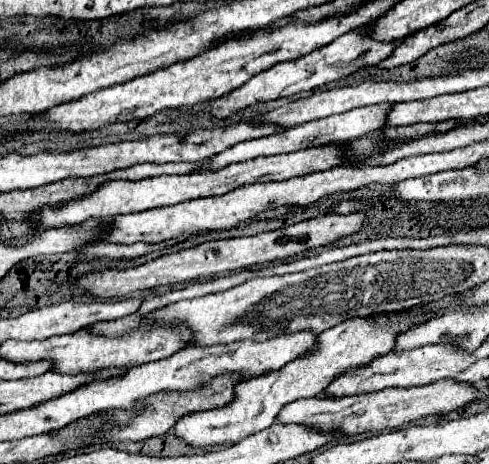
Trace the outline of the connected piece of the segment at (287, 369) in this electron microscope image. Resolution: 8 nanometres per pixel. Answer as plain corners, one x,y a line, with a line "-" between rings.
370,317
346,319
340,325
316,335
316,345
306,355
286,363
278,371
270,371
260,377
252,377
234,387
234,399
218,409
184,415
176,421
176,437
190,447
218,447
234,445
274,423
278,411
296,399
316,397
336,375
358,365
366,365
378,355
386,355
394,349
394,337
414,327
414,319
400,319
392,325
374,325

